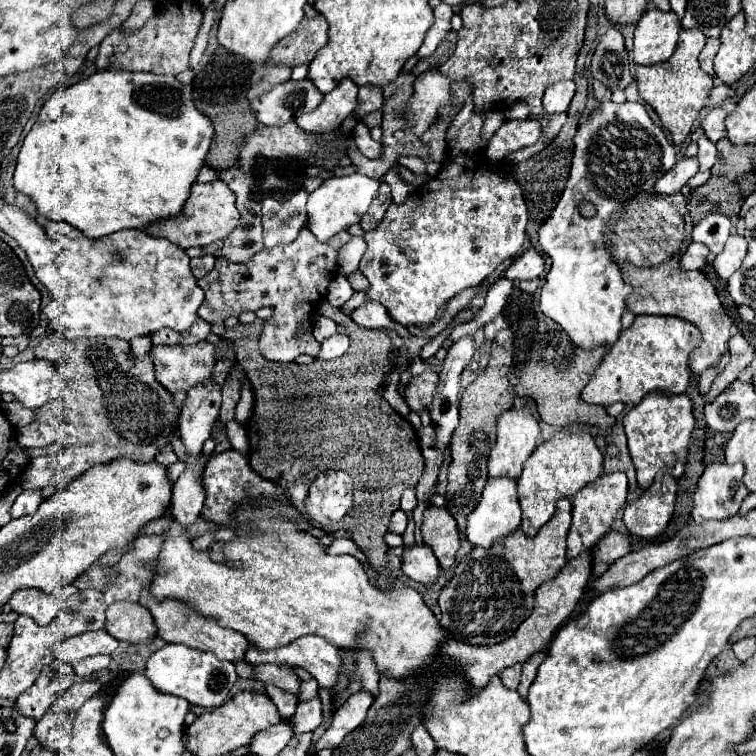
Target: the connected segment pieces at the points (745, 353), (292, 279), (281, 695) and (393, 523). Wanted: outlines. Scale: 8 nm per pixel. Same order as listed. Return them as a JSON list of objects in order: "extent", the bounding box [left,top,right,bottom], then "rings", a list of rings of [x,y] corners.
[{"extent":[706,333,754,399],"rings":[[[736,333],[730,337],[728,341],[728,353],[730,353],[730,363],[726,365],[726,369],[716,377],[716,381],[712,383],[706,399],[714,399],[720,391],[724,391],[732,381],[736,381],[736,377],[740,375],[740,371],[744,371],[750,361],[754,359],[754,347],[744,339],[744,335]]]},{"extent":[198,229,350,363],"rings":[[[302,229],[290,245],[280,245],[278,257],[280,261],[272,267],[258,265],[266,251],[260,251],[248,263],[228,263],[222,257],[216,257],[214,269],[198,279],[198,285],[204,289],[204,301],[198,309],[198,315],[208,323],[224,323],[230,315],[238,317],[244,311],[258,311],[260,307],[274,307],[274,315],[266,321],[262,331],[262,355],[270,361],[290,363],[298,355],[308,353],[312,357],[318,355],[320,343],[314,337],[304,337],[304,341],[296,341],[296,325],[316,309],[326,299],[328,285],[336,277],[336,257],[338,249],[350,241],[350,233],[338,233],[328,243],[316,241],[316,237]]]},{"extent":[264,685,298,719],"rings":[[[266,685],[264,689],[266,689],[266,695],[272,699],[272,703],[278,707],[280,717],[290,719],[296,705],[298,705],[298,699],[292,693],[288,693],[288,691],[284,691],[284,689],[276,687],[276,685]]]},{"extent":[388,509,408,535],"rings":[[[398,509],[398,511],[396,511],[394,515],[392,515],[392,519],[390,519],[390,525],[388,525],[388,531],[394,531],[394,533],[402,535],[402,533],[404,533],[404,529],[406,529],[406,521],[408,521],[406,513],[404,513],[402,509]]]}]

